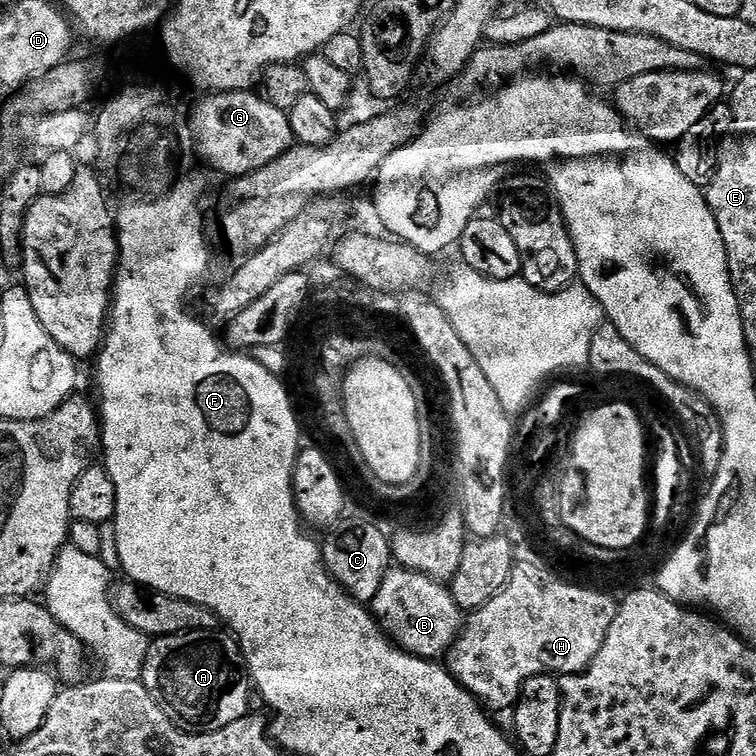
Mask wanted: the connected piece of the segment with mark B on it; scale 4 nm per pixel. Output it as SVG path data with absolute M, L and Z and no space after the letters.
M399 566L389 568L386 578L382 578L382 586L378 586L378 594L374 594L370 611L381 632L397 648L433 662L447 653L466 623L465 613L458 602L454 602L452 589L447 583Z

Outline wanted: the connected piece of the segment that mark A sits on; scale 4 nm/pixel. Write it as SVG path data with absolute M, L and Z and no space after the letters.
M224 630L155 637L148 645L142 679L154 702L162 706L166 718L170 718L170 722L177 724L183 732L222 730L222 726L230 726L230 722L238 722L238 718L249 715L250 712L247 698L253 689L250 687L244 655L240 652L240 644L235 636Z

